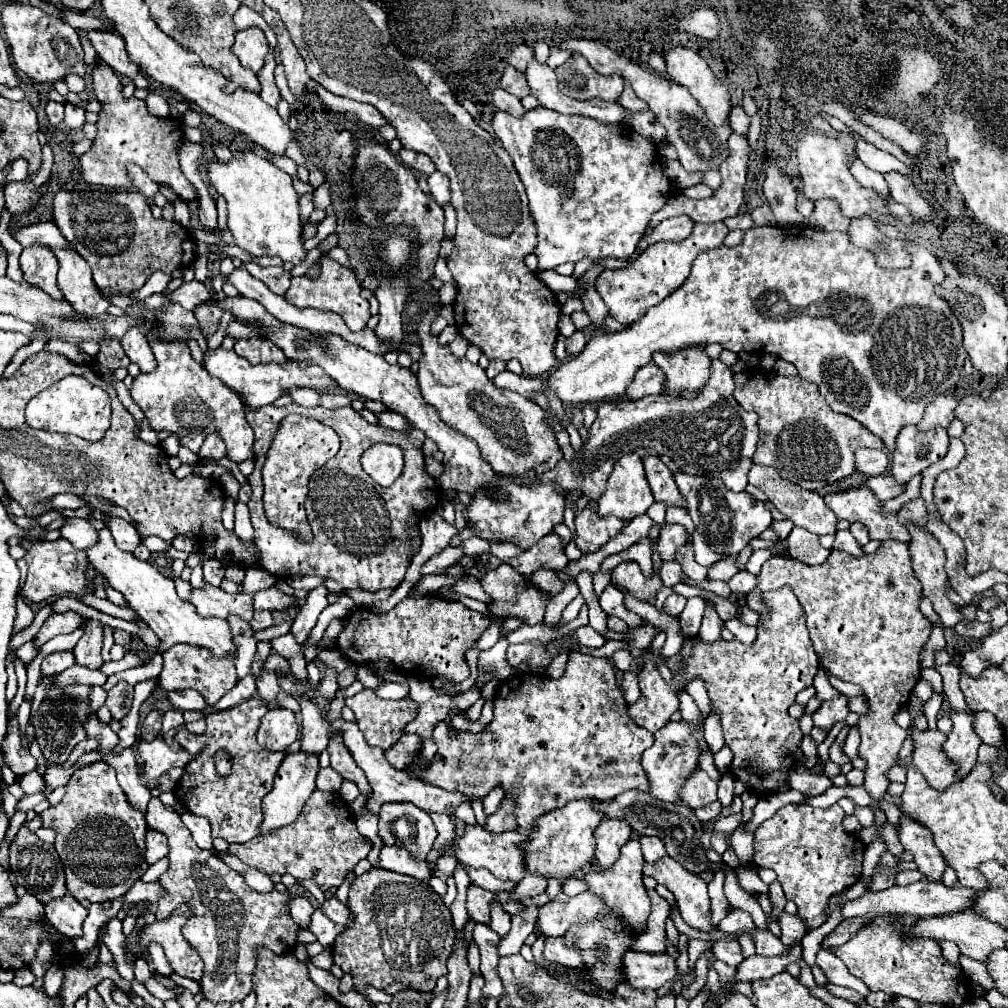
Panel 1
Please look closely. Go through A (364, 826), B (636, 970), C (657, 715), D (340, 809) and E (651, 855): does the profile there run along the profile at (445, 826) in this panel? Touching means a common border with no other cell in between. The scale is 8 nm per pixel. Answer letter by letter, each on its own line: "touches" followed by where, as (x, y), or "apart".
A: apart
B: apart
C: apart
D: apart
E: apart

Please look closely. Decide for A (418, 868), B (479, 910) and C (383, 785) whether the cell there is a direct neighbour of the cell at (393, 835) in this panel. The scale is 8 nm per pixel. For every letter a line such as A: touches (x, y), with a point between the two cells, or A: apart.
A: touches (406, 851)
B: apart
C: touches (404, 802)

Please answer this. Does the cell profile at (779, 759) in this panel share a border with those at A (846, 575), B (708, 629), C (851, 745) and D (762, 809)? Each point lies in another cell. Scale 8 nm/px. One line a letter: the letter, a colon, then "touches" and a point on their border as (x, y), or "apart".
A: touches (802, 609)
B: touches (706, 642)
C: apart
D: touches (767, 794)

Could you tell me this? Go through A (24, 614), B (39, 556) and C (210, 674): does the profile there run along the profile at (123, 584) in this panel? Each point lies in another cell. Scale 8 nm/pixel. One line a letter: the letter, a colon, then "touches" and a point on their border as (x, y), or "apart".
A: apart
B: touches (86, 557)
C: touches (202, 647)

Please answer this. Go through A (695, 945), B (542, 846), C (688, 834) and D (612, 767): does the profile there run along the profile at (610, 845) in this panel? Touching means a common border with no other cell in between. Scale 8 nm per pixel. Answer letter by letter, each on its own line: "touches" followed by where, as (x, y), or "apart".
A: apart
B: touches (595, 837)
C: touches (621, 820)
D: apart

